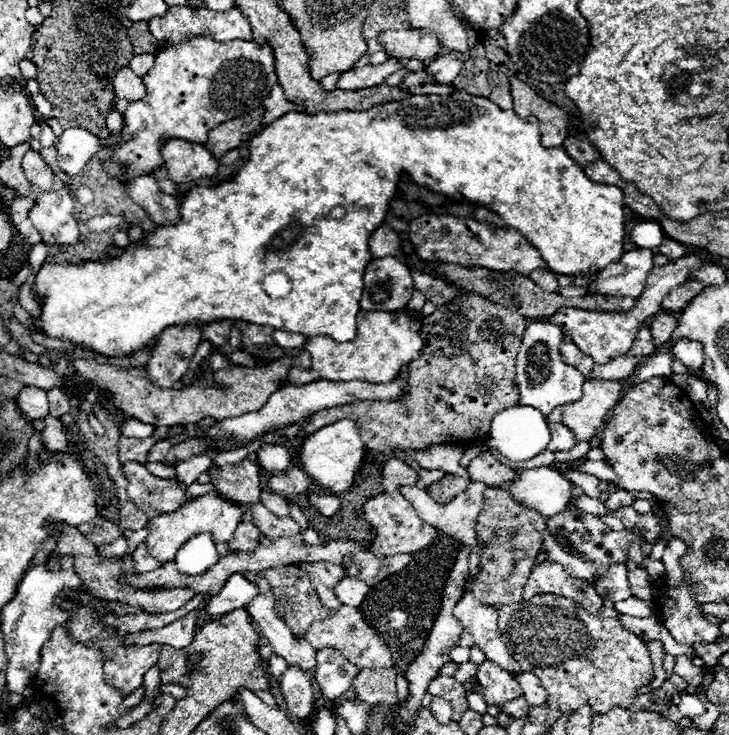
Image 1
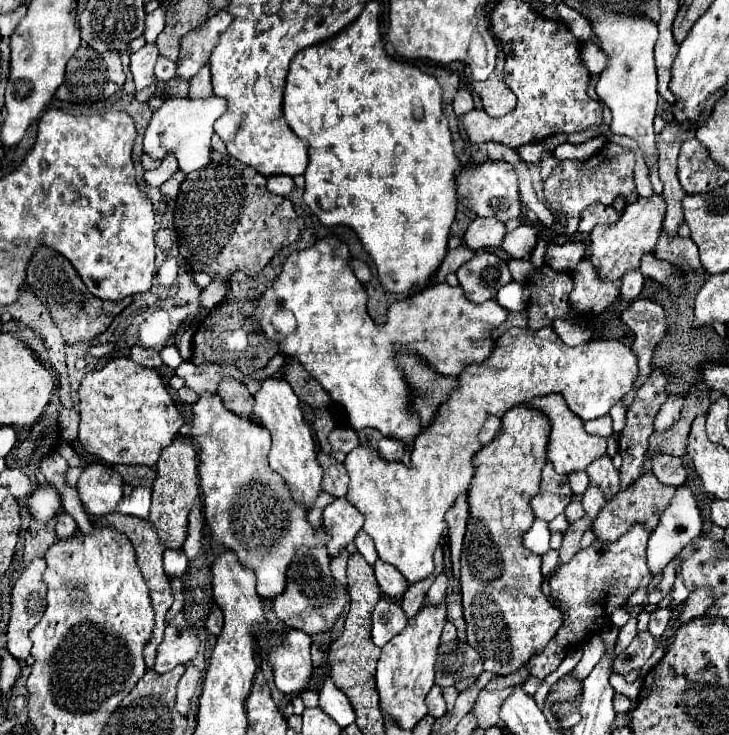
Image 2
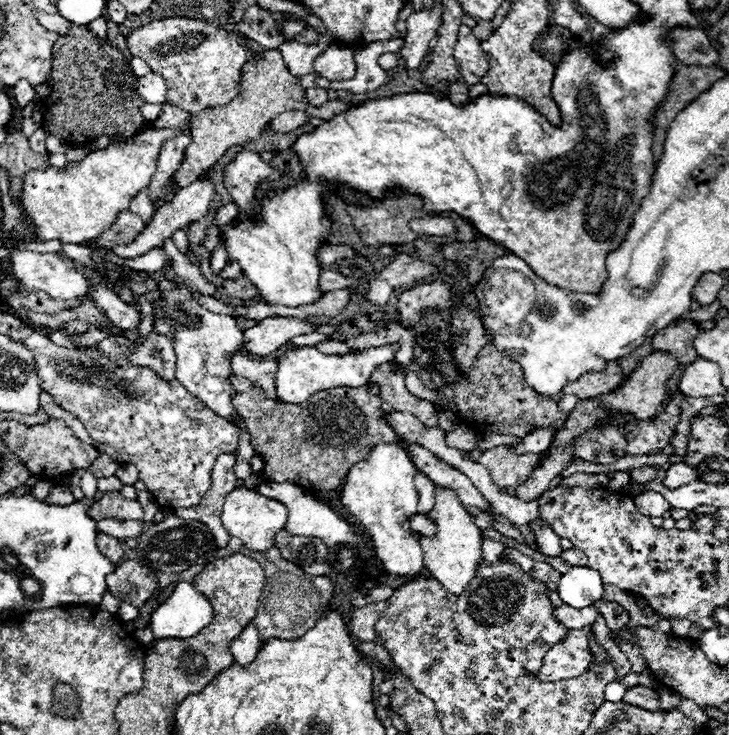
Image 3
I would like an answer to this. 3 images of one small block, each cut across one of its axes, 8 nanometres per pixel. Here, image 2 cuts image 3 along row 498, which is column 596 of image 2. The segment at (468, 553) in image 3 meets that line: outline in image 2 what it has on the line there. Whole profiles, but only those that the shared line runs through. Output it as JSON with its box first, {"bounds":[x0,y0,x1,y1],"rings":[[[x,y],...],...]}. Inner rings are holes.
{"bounds":[528,394,606,474],"rings":[[[548,394],[536,400],[528,402],[532,408],[544,412],[550,422],[552,422],[552,434],[550,434],[550,444],[548,444],[548,460],[560,474],[570,474],[576,470],[586,470],[592,460],[600,458],[606,454],[606,438],[602,436],[592,436],[584,430],[584,422],[568,408],[566,400],[560,394]]]}

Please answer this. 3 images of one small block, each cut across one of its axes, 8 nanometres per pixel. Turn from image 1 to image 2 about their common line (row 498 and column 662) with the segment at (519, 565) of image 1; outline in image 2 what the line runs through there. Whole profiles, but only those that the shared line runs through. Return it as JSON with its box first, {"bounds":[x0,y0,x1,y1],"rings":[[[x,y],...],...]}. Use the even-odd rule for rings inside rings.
{"bounds":[594,472,676,542],"rings":[[[646,472],[644,476],[640,476],[640,480],[636,480],[636,484],[630,484],[626,490],[618,492],[614,498],[610,498],[606,502],[606,506],[602,508],[600,516],[594,522],[594,532],[604,542],[618,540],[634,524],[642,524],[652,534],[652,528],[656,528],[656,524],[658,524],[664,508],[672,502],[672,496],[676,496],[676,488],[668,488],[666,484],[660,484],[656,480],[656,476],[652,476],[650,472]]]}

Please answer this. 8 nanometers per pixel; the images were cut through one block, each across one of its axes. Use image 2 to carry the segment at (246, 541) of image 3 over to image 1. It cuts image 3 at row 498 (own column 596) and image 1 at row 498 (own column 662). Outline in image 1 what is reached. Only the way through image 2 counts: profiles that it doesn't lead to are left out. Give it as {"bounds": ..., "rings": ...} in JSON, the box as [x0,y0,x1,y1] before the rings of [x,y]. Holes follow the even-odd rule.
{"bounds":[144,492,244,564],"rings":[[[218,492],[204,494],[198,500],[186,504],[184,508],[180,508],[178,512],[158,514],[154,518],[148,518],[146,528],[150,528],[150,534],[144,540],[146,542],[146,552],[148,552],[148,556],[152,556],[158,562],[166,564],[166,562],[174,562],[180,544],[186,544],[186,540],[190,540],[192,536],[196,536],[200,532],[210,532],[214,536],[214,544],[230,542],[234,538],[234,530],[236,530],[236,526],[240,522],[242,512],[244,512],[244,504],[232,506],[230,502],[222,500],[218,496]]]}

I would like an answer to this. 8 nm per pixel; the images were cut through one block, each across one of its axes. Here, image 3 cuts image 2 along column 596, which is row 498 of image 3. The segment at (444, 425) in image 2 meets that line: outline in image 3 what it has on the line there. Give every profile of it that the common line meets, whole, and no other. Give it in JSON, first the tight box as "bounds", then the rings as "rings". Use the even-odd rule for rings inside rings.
{"bounds":[340,444,424,576],"rings":[[[376,444],[366,460],[350,468],[340,494],[340,502],[346,510],[370,532],[376,556],[382,560],[386,570],[396,576],[414,576],[424,568],[420,542],[408,534],[408,526],[404,524],[408,514],[416,514],[416,472],[416,466],[398,444]]]}

